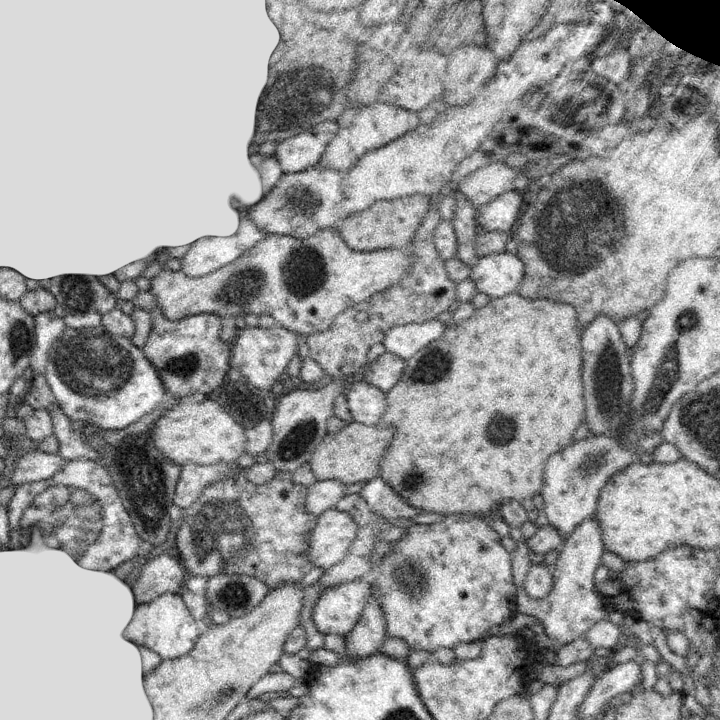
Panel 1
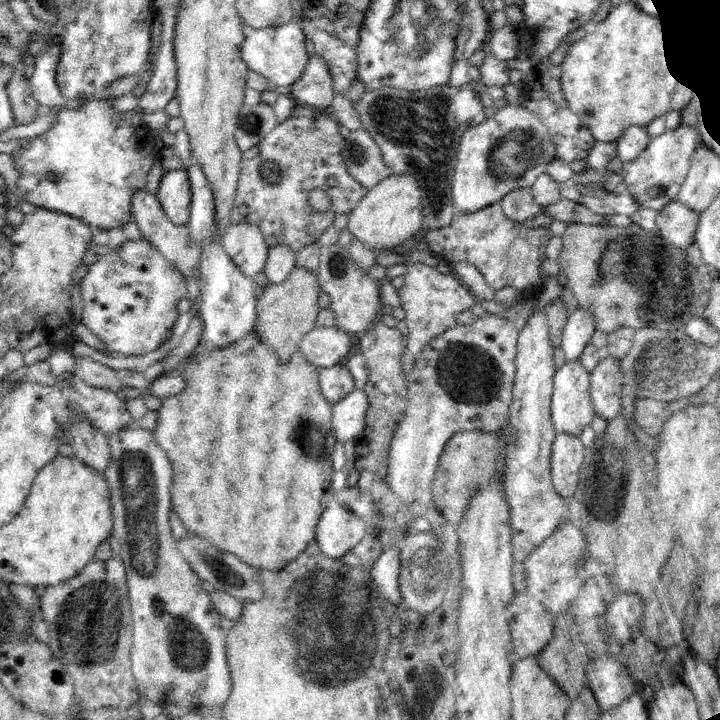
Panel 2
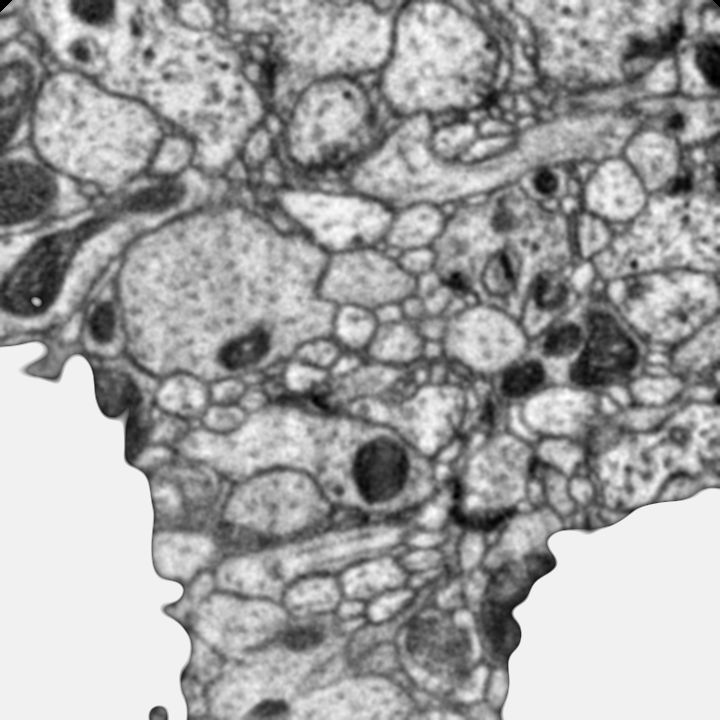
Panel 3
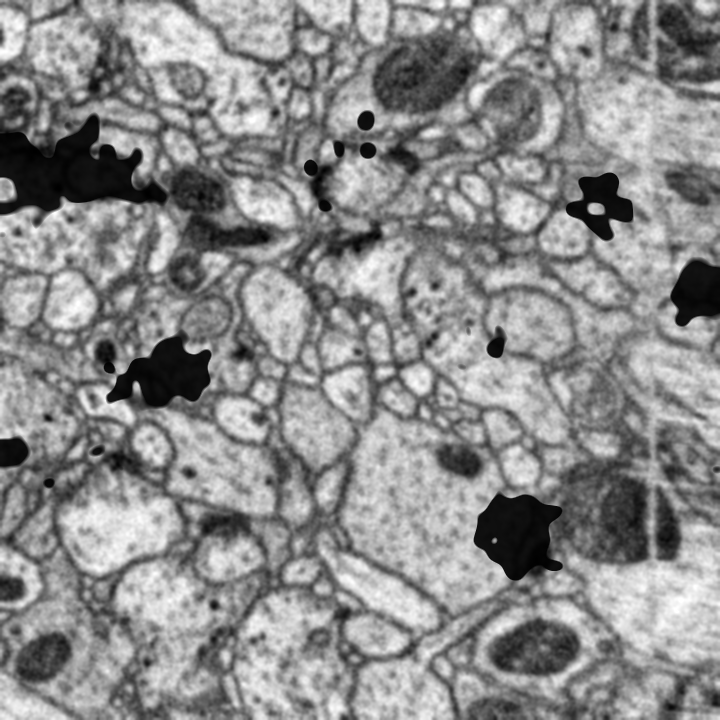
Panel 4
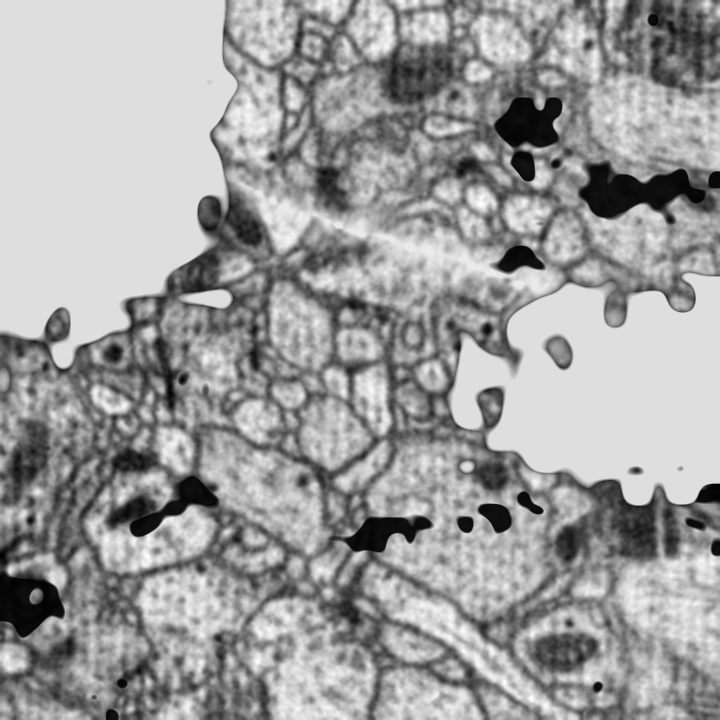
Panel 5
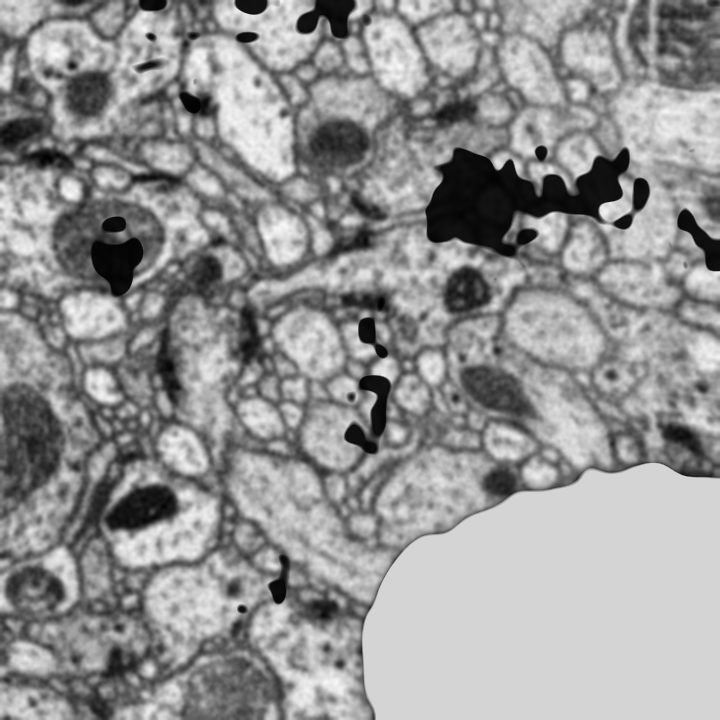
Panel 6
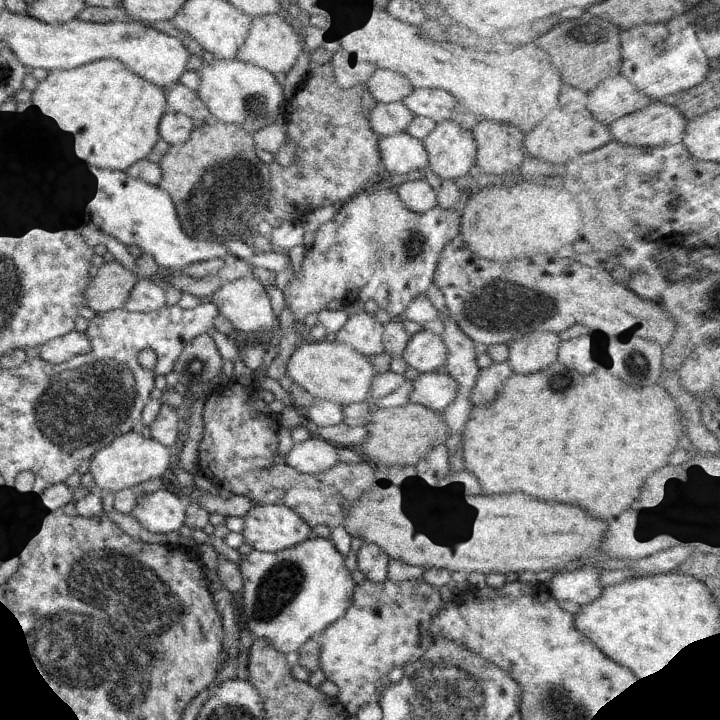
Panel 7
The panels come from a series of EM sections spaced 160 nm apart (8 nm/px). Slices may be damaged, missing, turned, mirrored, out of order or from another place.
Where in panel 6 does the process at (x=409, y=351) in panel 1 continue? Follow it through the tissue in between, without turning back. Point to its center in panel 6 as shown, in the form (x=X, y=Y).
(x=431, y=364)

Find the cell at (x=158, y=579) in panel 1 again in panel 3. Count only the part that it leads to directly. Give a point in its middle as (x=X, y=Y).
(x=592, y=235)

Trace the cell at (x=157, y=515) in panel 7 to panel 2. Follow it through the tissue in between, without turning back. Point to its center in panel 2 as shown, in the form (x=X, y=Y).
(x=227, y=310)

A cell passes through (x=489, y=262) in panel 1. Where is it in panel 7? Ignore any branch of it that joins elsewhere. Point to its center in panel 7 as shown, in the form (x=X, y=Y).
(x=580, y=354)

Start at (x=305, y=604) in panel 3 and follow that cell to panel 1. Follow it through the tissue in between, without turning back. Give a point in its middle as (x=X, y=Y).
(x=306, y=149)

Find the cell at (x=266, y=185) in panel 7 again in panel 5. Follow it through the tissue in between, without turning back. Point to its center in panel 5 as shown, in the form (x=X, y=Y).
(x=429, y=81)

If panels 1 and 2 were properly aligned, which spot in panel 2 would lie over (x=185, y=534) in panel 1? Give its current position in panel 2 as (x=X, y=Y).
(x=332, y=115)

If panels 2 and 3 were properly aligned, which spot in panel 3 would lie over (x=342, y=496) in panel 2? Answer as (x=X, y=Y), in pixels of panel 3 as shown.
(x=226, y=387)

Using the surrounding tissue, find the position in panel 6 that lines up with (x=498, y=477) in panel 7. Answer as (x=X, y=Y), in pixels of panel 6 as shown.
(x=410, y=534)

